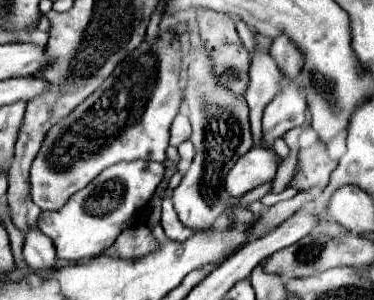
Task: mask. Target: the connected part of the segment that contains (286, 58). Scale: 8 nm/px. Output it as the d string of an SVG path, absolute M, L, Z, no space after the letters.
M277 36L271 44L271 54L279 66L289 78L297 78L303 66L303 52L299 46L295 46L287 36Z

